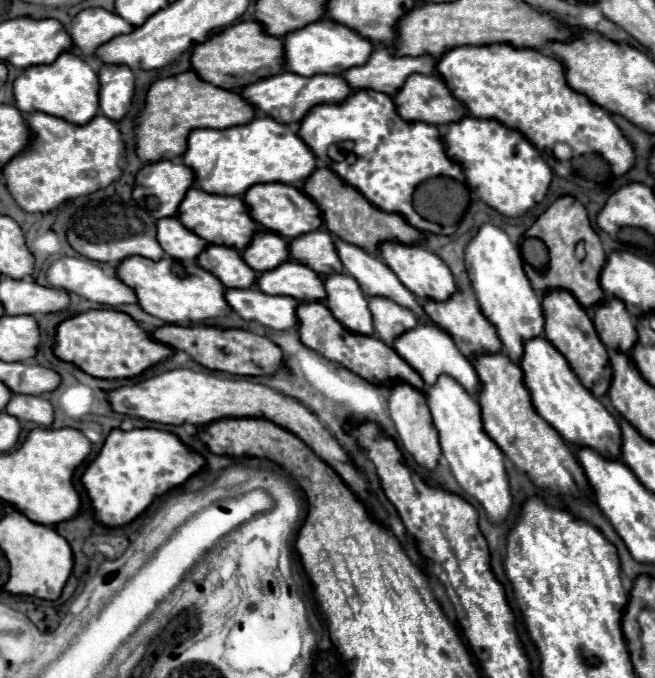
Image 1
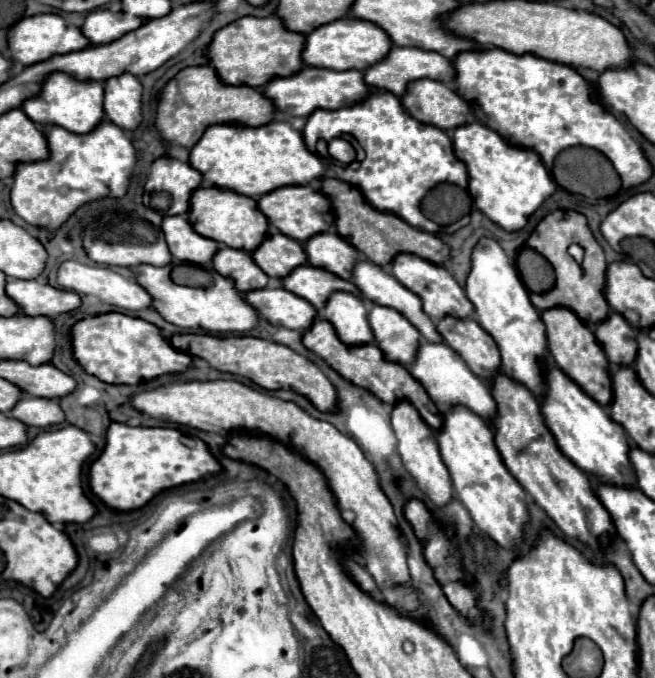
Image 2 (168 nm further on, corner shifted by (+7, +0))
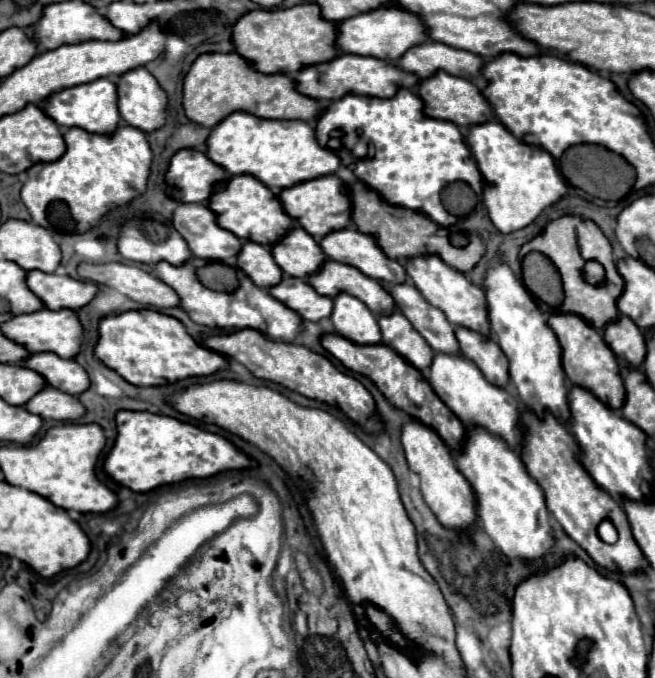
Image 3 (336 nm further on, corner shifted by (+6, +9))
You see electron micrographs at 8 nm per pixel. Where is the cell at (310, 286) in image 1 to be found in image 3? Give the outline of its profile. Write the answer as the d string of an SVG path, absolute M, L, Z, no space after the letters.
M326 260L320 272L312 274L308 280L318 294L330 298L338 296L338 292L350 292L352 296L360 298L376 316L396 310L394 298L390 296L390 292L386 292L382 282L358 272L358 268L350 268L348 264Z

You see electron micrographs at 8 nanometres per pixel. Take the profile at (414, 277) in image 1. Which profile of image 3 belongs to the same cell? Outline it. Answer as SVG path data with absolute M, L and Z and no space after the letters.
M418 256L406 262L406 272L414 280L416 288L422 292L422 296L436 308L440 308L448 322L454 326L464 326L470 328L484 338L490 336L490 322L488 322L488 304L486 304L486 294L482 288L476 284L468 282L468 278L444 264L438 256Z

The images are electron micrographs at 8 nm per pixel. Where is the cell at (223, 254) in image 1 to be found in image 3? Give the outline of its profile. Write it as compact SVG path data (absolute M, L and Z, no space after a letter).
M244 242L238 254L238 268L252 278L252 282L260 288L272 288L284 276L282 268L274 264L274 256L268 246Z

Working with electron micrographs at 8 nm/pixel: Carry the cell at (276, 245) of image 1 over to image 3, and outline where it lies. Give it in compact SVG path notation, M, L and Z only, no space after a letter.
M292 228L280 242L272 246L276 264L296 278L306 278L310 272L318 272L326 262L326 254L318 248L318 240L310 236L304 228Z

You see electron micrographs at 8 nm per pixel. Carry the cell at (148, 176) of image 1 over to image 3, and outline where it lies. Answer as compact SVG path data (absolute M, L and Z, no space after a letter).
M180 150L166 172L166 182L180 190L182 202L206 204L218 184L226 182L226 170L214 164L204 152Z

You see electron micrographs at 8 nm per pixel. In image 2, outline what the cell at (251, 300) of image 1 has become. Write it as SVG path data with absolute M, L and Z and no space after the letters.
M257 289L245 293L245 301L271 325L305 331L311 327L317 311L309 301L289 293L287 289Z

